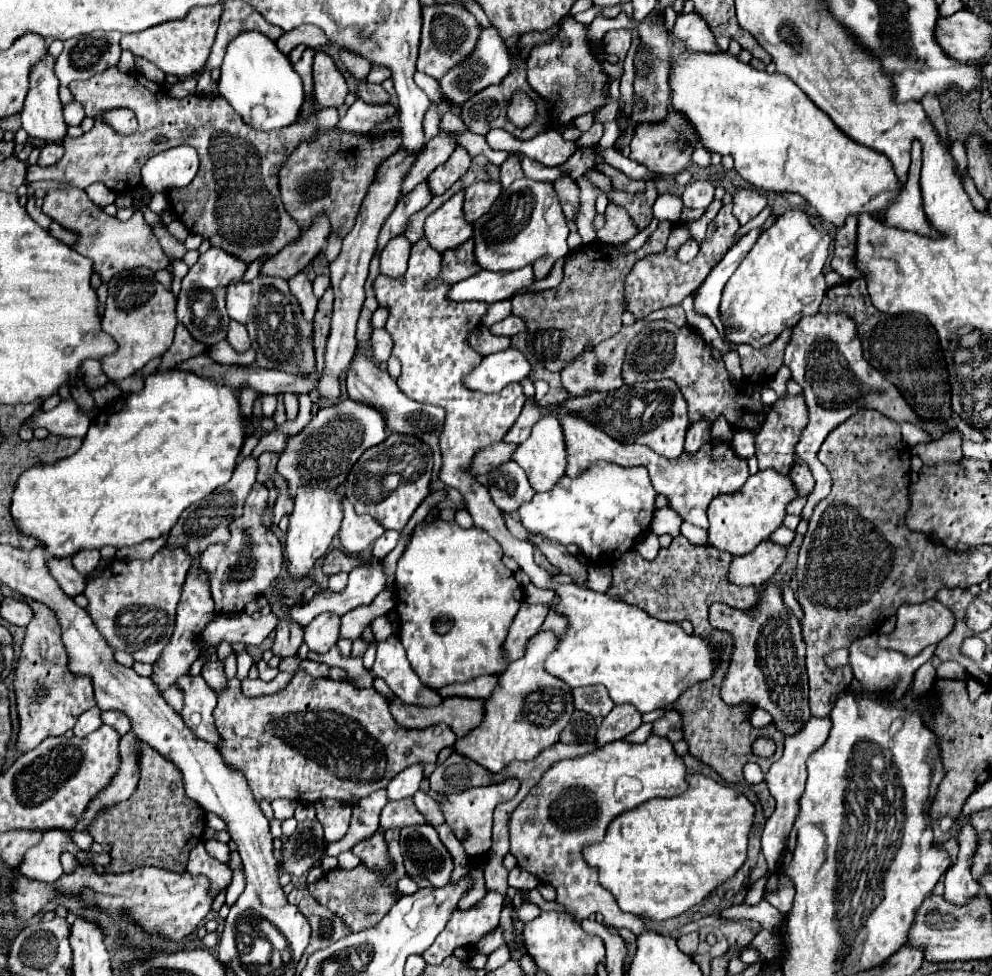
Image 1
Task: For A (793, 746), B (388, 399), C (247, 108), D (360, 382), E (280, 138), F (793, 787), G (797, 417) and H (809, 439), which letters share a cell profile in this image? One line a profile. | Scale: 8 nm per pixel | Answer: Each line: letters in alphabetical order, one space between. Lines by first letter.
A F
B D
C
E
G
H

